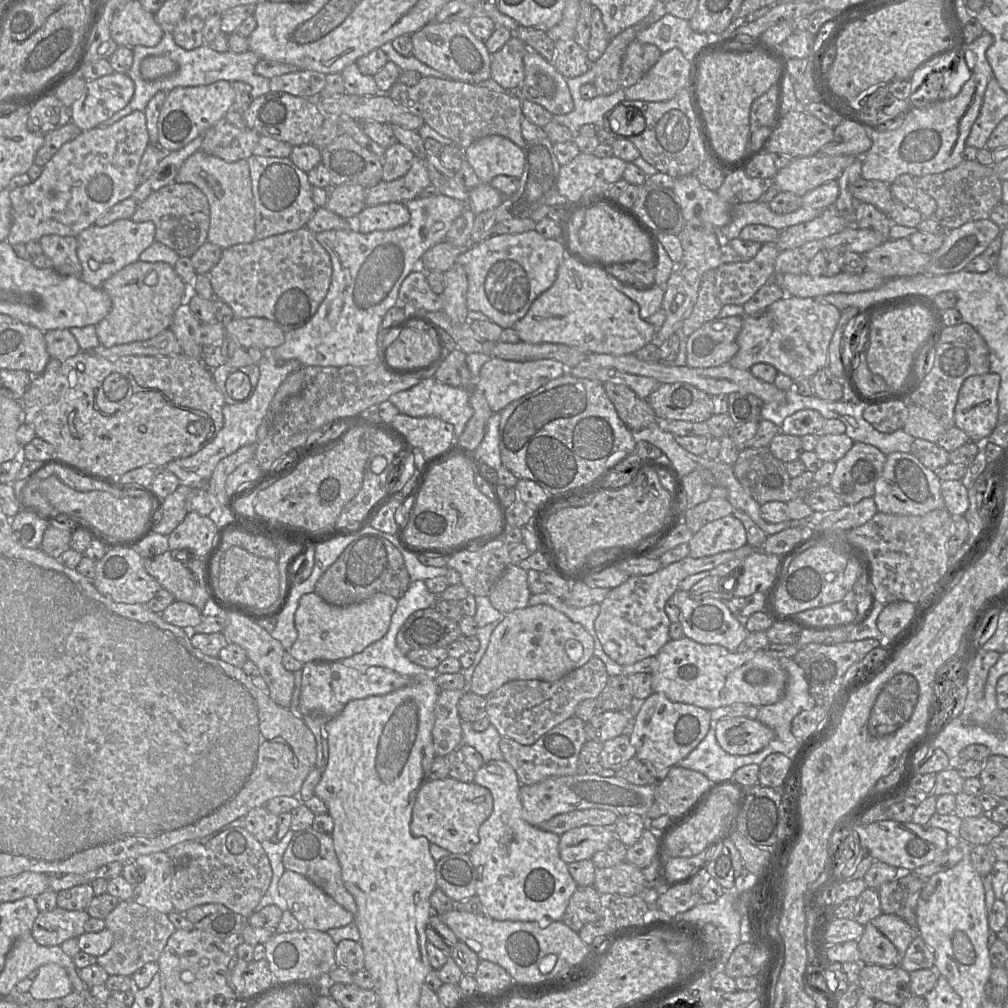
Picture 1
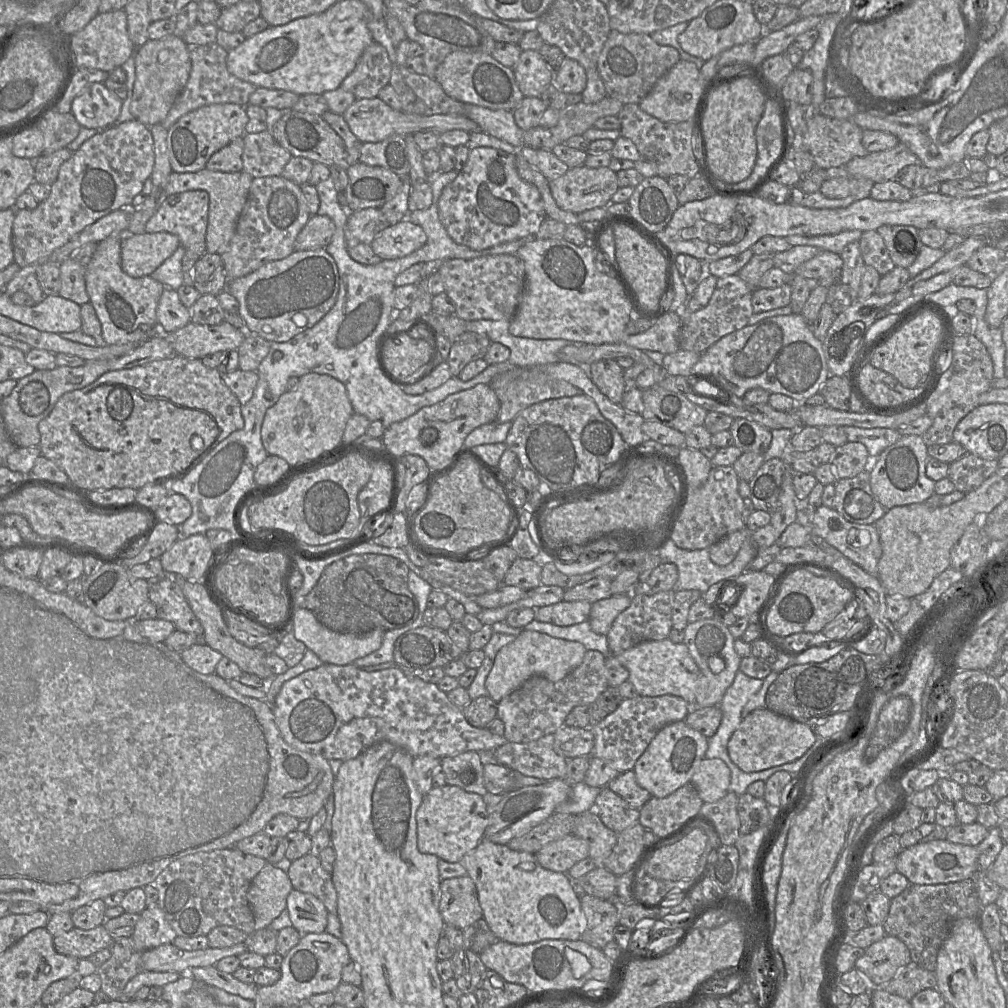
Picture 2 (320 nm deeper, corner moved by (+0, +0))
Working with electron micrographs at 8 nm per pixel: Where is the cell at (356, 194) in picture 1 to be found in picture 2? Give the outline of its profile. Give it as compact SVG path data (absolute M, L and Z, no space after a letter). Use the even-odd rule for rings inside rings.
M311 215L295 239L294 250L325 249L331 242L335 229L334 222L328 216Z

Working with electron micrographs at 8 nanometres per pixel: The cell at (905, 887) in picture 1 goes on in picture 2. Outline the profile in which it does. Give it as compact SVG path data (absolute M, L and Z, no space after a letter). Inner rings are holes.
M975 877L947 884L909 884L903 892L890 900L889 912L882 926L887 935L897 937L906 945L913 963L922 969L935 972L939 949L949 935L954 923L964 918L979 918L982 909Z

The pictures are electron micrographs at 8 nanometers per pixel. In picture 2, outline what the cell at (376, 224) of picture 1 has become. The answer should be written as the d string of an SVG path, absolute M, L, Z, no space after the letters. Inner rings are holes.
M402 220L377 234L370 246L382 260L389 260L411 254L421 248L426 241L426 234L419 225Z

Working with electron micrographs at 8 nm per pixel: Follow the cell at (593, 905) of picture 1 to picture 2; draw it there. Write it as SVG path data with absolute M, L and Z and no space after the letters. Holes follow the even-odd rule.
M585 894L580 904L586 917L586 928L580 940L603 950L614 940L614 929L619 924L619 905L615 900L603 900Z

